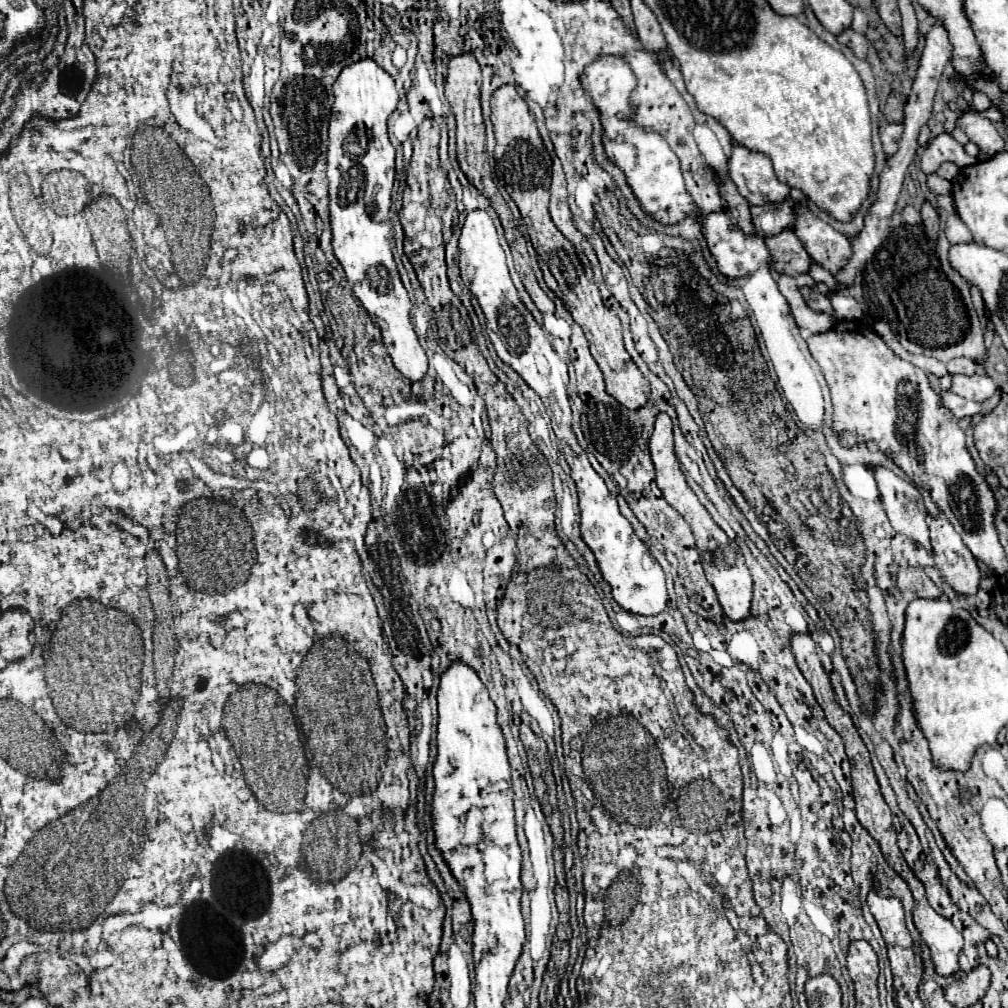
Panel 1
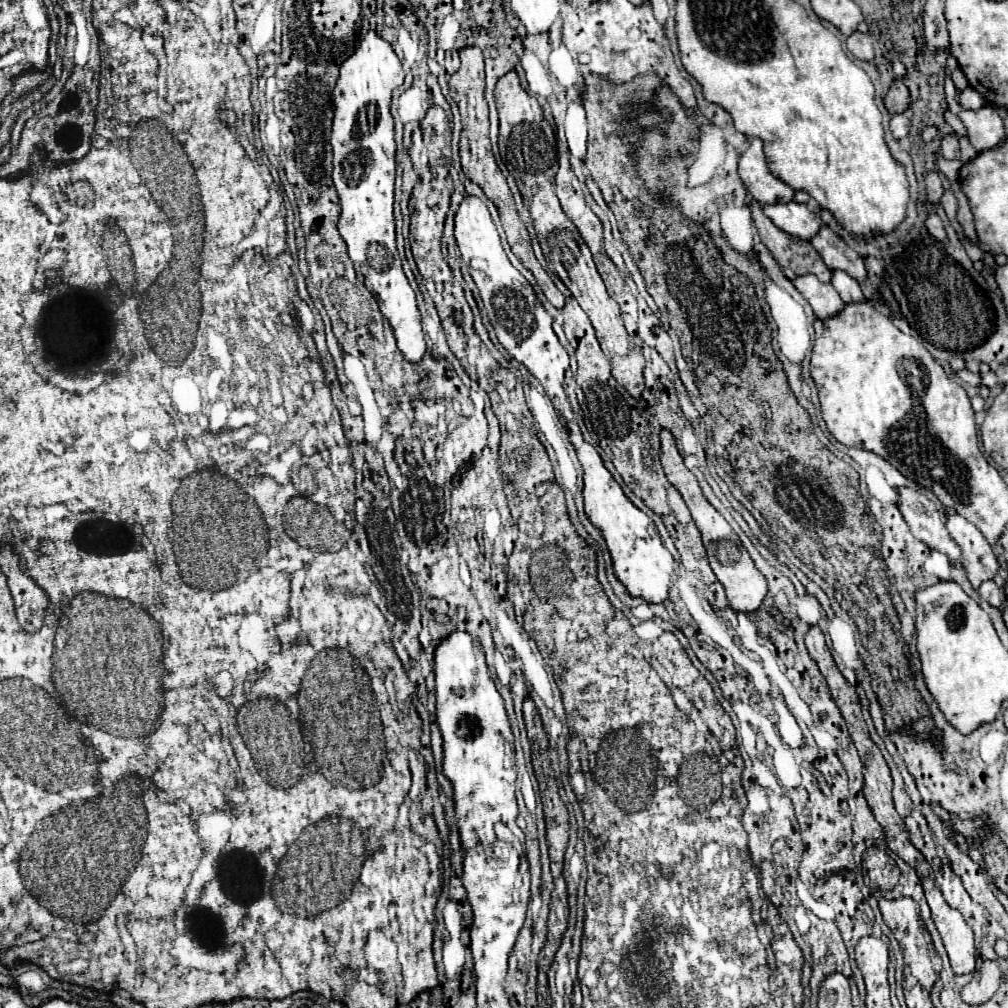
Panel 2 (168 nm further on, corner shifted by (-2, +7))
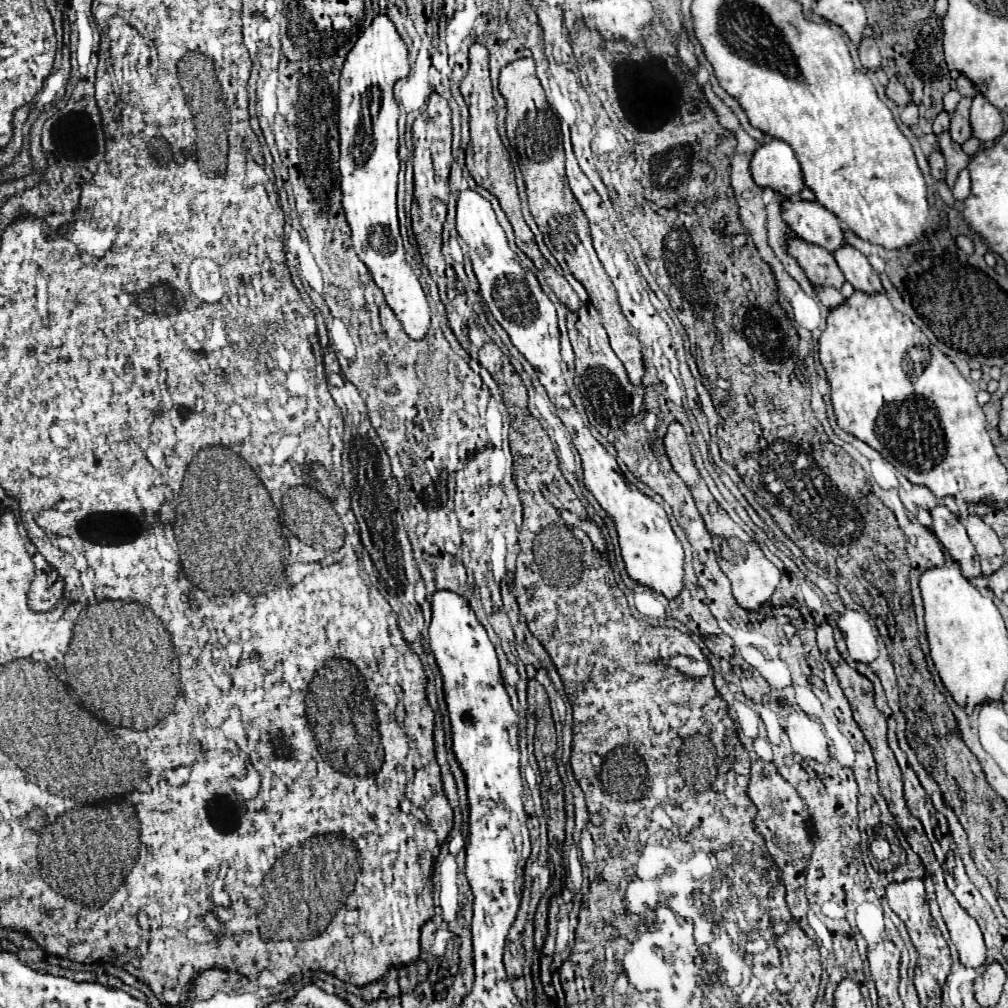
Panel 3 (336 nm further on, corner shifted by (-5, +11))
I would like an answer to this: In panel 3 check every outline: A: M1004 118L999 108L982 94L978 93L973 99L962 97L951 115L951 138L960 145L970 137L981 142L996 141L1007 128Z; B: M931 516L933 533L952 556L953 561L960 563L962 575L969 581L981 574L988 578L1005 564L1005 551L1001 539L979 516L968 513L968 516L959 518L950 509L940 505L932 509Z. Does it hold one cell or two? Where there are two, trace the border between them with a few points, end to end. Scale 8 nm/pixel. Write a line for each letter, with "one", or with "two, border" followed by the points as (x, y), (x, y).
A: two, border (972, 99), (969, 107), (969, 120), (973, 136)
B: two, border (959, 518), (978, 556), (982, 573)

